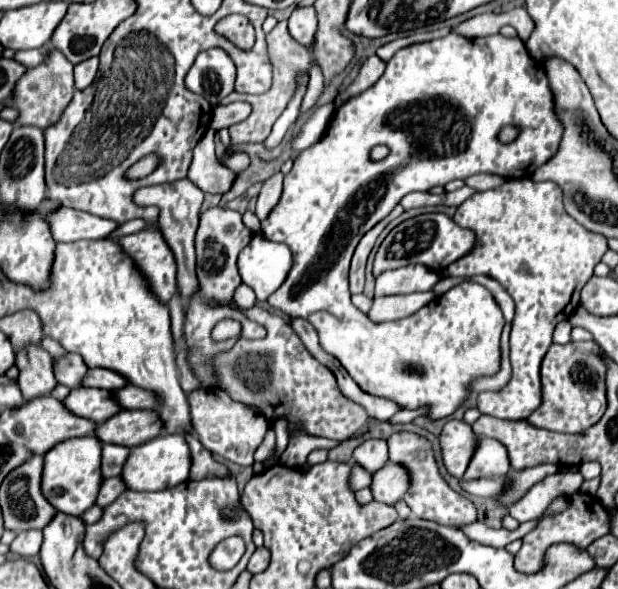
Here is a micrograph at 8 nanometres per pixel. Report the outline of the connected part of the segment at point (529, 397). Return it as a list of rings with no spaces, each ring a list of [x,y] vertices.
[[[532,178],[506,180],[502,186],[486,192],[476,192],[470,200],[458,206],[454,222],[476,234],[476,246],[452,262],[444,272],[446,276],[474,276],[486,274],[498,280],[516,302],[516,316],[510,334],[510,362],[512,380],[502,392],[482,392],[478,396],[478,410],[482,414],[502,418],[502,420],[526,420],[542,404],[542,384],[540,384],[540,364],[550,348],[554,326],[570,316],[570,300],[576,292],[576,306],[580,304],[580,290],[590,280],[596,266],[596,240],[602,236],[582,228],[574,218],[566,216],[562,208],[562,190],[558,184],[534,182]]]

